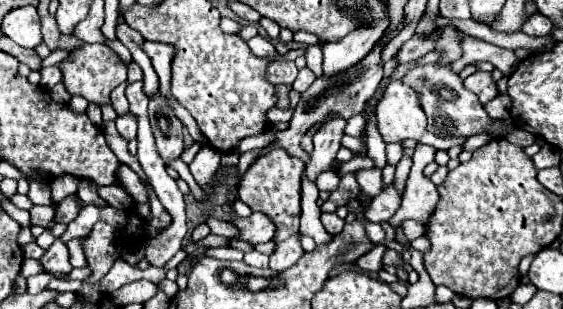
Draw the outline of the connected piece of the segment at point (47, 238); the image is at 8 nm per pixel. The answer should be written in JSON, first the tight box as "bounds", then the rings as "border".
{"bounds":[36,219,56,250],"border":[[[53,219],[49,223],[48,227],[44,229],[44,232],[39,237],[36,238],[36,243],[44,250],[47,250],[56,239],[51,233],[51,228],[54,224],[55,221]]]}

